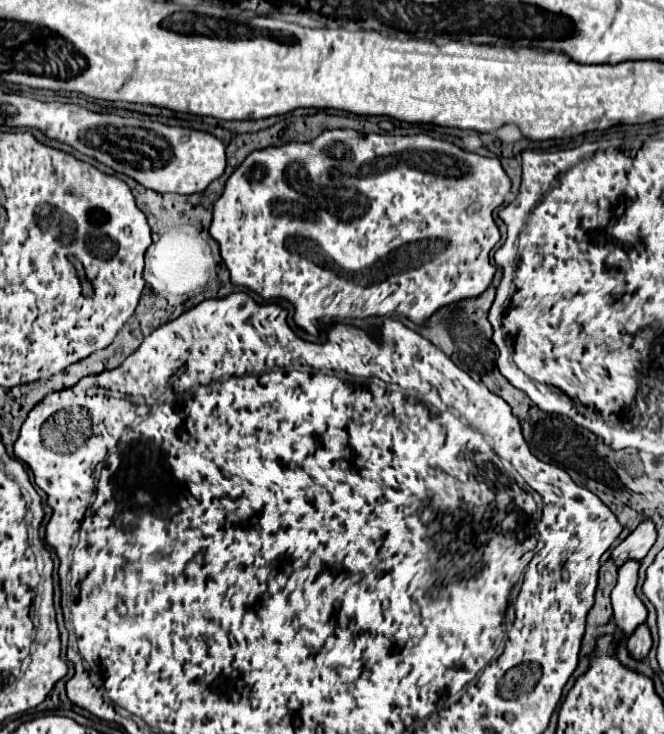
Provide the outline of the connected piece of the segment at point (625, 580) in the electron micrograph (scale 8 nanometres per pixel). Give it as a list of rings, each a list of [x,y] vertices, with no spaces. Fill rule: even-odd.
[[[627,561],[619,569],[619,579],[617,579],[617,585],[613,587],[613,599],[611,599],[613,621],[625,637],[631,637],[635,629],[647,619],[647,609],[635,593],[637,571],[639,571],[639,563]]]

